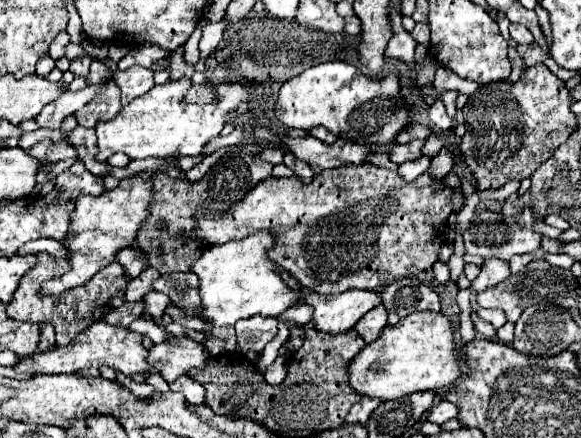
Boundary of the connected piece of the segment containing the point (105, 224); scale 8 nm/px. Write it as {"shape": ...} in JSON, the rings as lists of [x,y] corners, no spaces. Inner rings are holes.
{"shape":[[[140,176],[126,178],[118,184],[118,188],[100,194],[100,196],[80,196],[76,208],[70,218],[68,242],[62,246],[68,250],[68,264],[70,272],[62,274],[60,278],[52,278],[40,284],[42,294],[62,294],[76,286],[86,284],[100,268],[114,262],[118,250],[126,248],[130,242],[136,240],[136,232],[146,220],[148,206],[152,202],[152,182],[144,182]]]}

